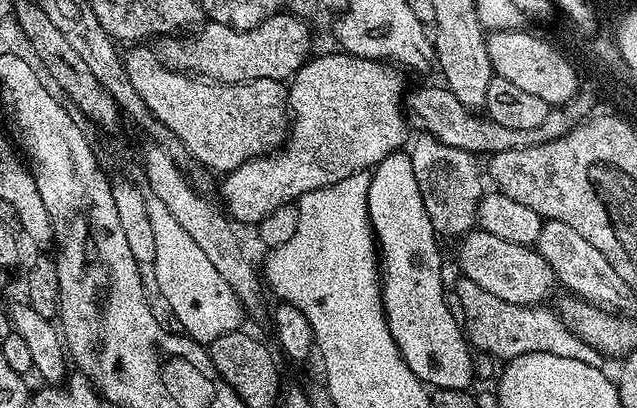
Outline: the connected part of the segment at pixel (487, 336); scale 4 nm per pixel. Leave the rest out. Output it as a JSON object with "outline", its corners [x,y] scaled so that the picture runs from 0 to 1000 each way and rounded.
{"outline":[[[730,681],[721,689],[721,696],[710,706],[710,716],[711,723],[713,716],[719,723],[717,752],[728,787],[730,821],[749,860],[752,853],[757,863],[771,863],[772,870],[783,873],[790,887],[821,873],[824,863],[859,863],[879,868],[879,877],[904,877],[911,887],[923,887],[923,897],[940,897],[947,890],[945,865],[923,848],[917,828],[906,824],[884,789],[874,762],[863,757],[862,765],[857,750],[791,740],[791,730],[779,730],[779,721],[766,721],[766,711],[754,711],[747,691]]]}

